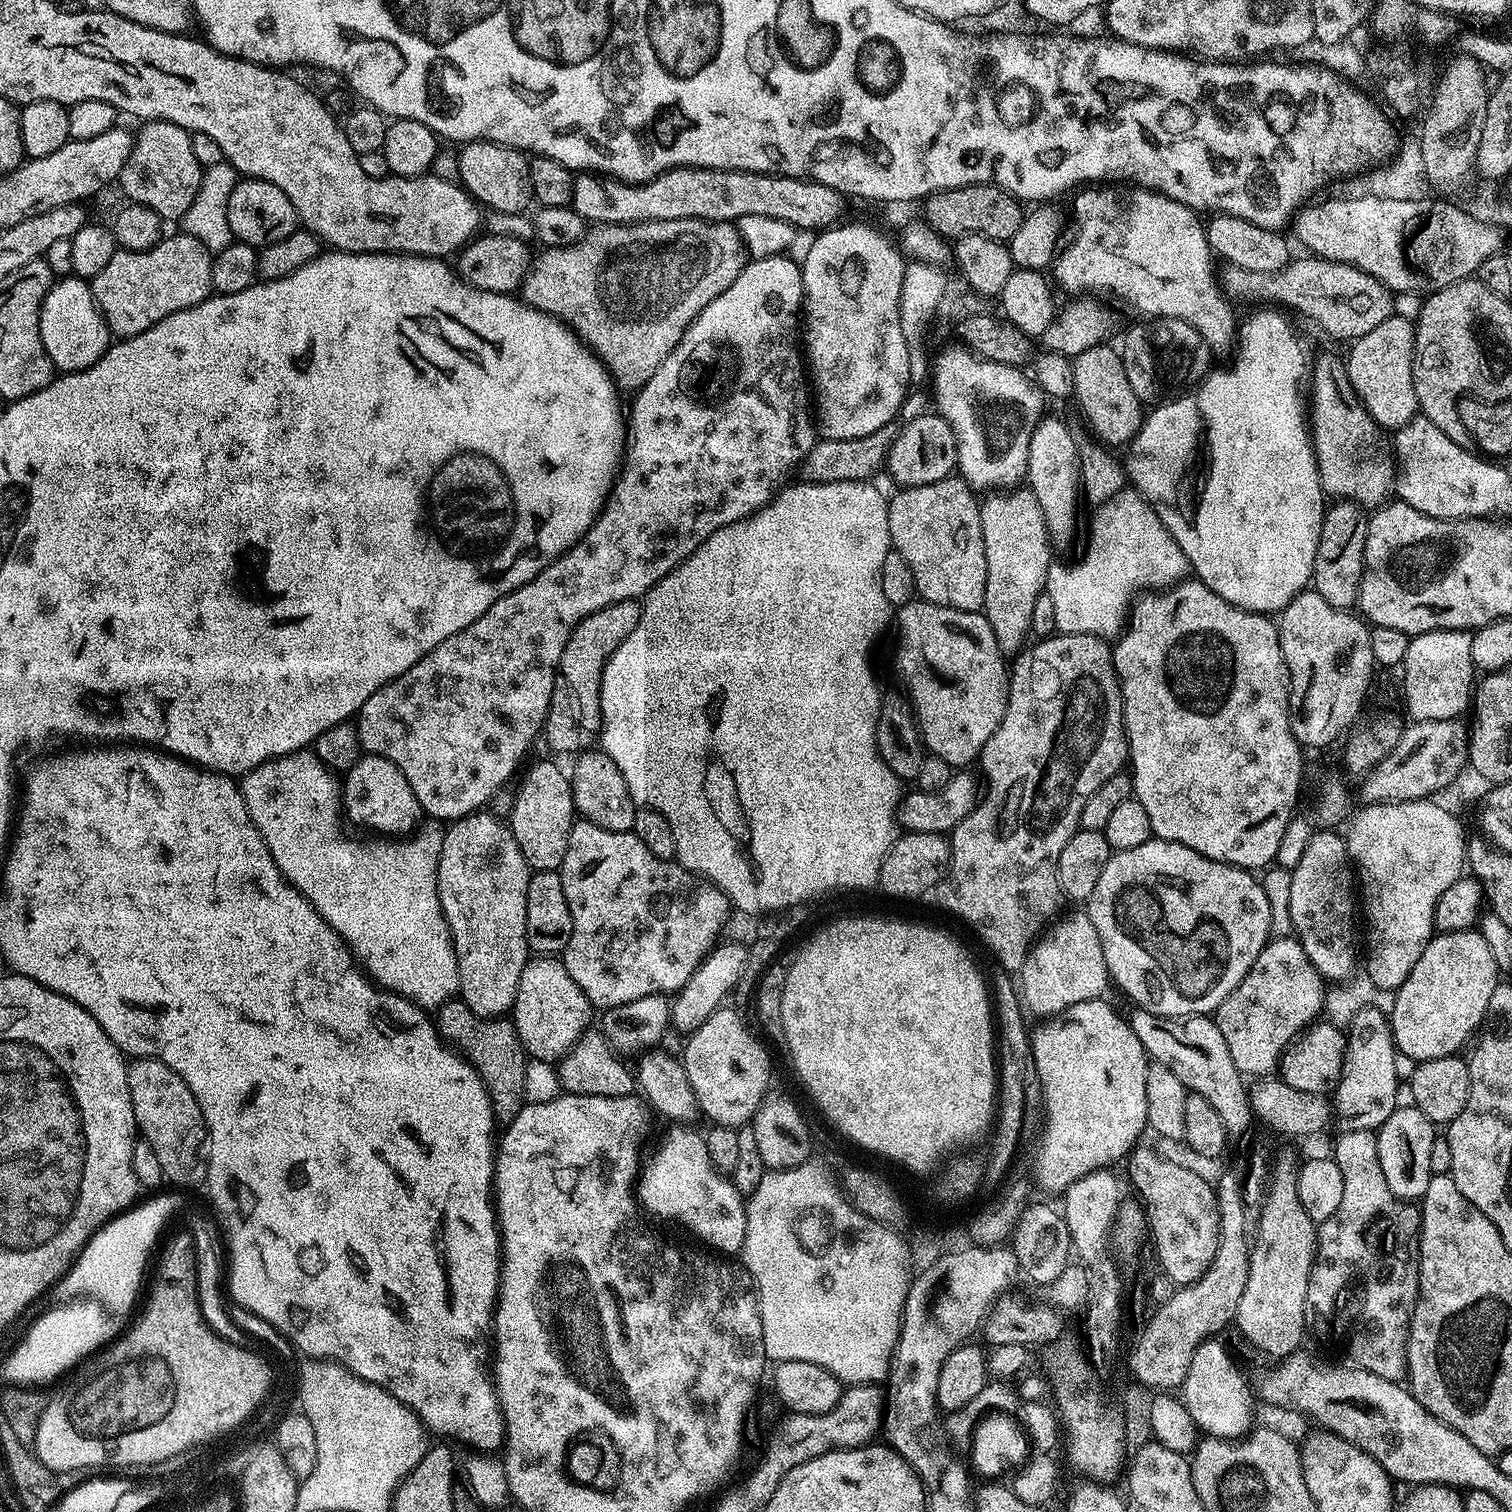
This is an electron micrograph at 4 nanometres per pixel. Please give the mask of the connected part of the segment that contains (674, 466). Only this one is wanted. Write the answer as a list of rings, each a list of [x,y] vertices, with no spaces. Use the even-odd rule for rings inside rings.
[[[781,254],[778,256],[764,256],[760,260],[749,259],[744,265],[744,269],[738,274],[738,278],[734,278],[734,282],[730,282],[730,286],[726,290],[722,290],[722,294],[718,294],[718,298],[714,298],[714,302],[710,302],[710,306],[706,306],[706,310],[702,310],[702,314],[698,314],[694,318],[694,322],[686,330],[686,334],[682,334],[682,338],[678,342],[678,346],[674,346],[674,350],[666,358],[666,362],[662,362],[662,366],[658,366],[658,370],[654,370],[654,378],[650,378],[646,382],[646,386],[642,386],[635,393],[636,401],[632,404],[632,413],[627,413],[626,416],[626,447],[623,457],[620,461],[620,470],[616,474],[616,481],[612,483],[612,490],[608,493],[608,499],[604,501],[604,507],[600,509],[600,515],[596,517],[596,521],[590,526],[588,533],[577,542],[569,552],[563,554],[554,561],[550,566],[543,568],[538,575],[535,576],[528,584],[523,584],[518,590],[514,590],[510,594],[500,596],[498,602],[494,602],[494,606],[490,606],[490,610],[486,610],[486,614],[482,614],[482,618],[478,618],[478,622],[470,622],[470,626],[466,626],[466,630],[462,630],[458,634],[450,634],[450,638],[446,638],[446,642],[442,642],[438,646],[434,646],[434,650],[430,650],[430,654],[426,654],[426,658],[422,658],[414,666],[410,666],[410,670],[406,670],[406,674],[402,674],[398,678],[391,680],[386,686],[382,686],[374,694],[370,694],[370,698],[366,698],[366,702],[360,707],[358,719],[355,721],[356,732],[360,736],[360,747],[365,753],[373,756],[381,756],[390,762],[394,762],[394,766],[398,766],[398,770],[402,770],[402,774],[406,774],[406,782],[410,782],[410,786],[414,790],[414,794],[418,798],[421,809],[425,813],[428,812],[436,820],[444,820],[443,822],[451,822],[453,820],[460,820],[463,816],[468,816],[472,812],[481,811],[485,807],[484,804],[491,796],[496,796],[500,792],[500,787],[511,778],[516,772],[516,767],[520,763],[525,763],[524,755],[532,748],[532,743],[538,740],[538,737],[544,730],[544,719],[548,713],[550,706],[550,698],[552,692],[558,686],[558,669],[560,667],[560,659],[562,658],[562,650],[566,650],[566,642],[570,642],[570,634],[578,626],[578,622],[582,622],[582,618],[586,618],[590,614],[594,614],[598,610],[602,610],[606,606],[610,606],[614,602],[622,602],[623,600],[635,600],[647,596],[650,589],[666,574],[670,574],[676,569],[687,556],[694,554],[694,550],[698,550],[698,546],[702,546],[702,542],[706,542],[706,538],[710,538],[710,534],[714,534],[714,530],[718,530],[722,526],[730,526],[734,522],[738,522],[742,518],[752,516],[758,511],[759,508],[765,508],[767,504],[772,501],[773,496],[781,491],[782,486],[787,485],[793,479],[792,475],[796,472],[796,467],[803,465],[807,461],[808,456],[814,450],[818,441],[818,428],[814,423],[814,400],[810,395],[810,376],[806,371],[806,360],[802,355],[801,340],[802,340],[802,305],[804,303],[804,270],[797,261],[793,260],[791,255]]]

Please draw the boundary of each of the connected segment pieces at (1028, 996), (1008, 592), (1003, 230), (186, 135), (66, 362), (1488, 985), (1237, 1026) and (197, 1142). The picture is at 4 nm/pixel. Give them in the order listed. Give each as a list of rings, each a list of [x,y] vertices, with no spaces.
[[[1080,910],[1059,920],[1037,939],[1018,973],[1023,1003],[1038,1016],[1055,1017],[1078,1002],[1099,999],[1110,984],[1101,938],[1088,914]]]
[[[1016,486],[1011,490],[992,490],[985,496],[988,497],[980,500],[982,538],[986,546],[986,598],[982,614],[990,622],[1001,650],[1005,654],[1016,654],[1025,647],[1024,639],[1029,639],[1034,602],[1038,602],[1038,598],[1045,595],[1048,571],[1054,567],[1054,560],[1052,560],[1054,545],[1042,506],[1030,487]]]
[[[968,184],[964,188],[947,188],[933,192],[923,201],[923,223],[929,224],[939,236],[949,242],[961,240],[963,236],[980,234],[986,238],[1008,242],[1022,226],[1026,217],[1021,201],[997,188],[995,184]]]
[[[150,120],[141,128],[144,129],[135,135],[130,158],[120,172],[119,187],[124,187],[131,203],[149,207],[162,221],[183,221],[194,194],[198,194],[202,175],[198,158],[194,158],[192,133],[165,120]]]
[[[60,278],[53,283],[40,307],[40,333],[46,354],[61,373],[81,372],[104,357],[105,350],[110,347],[108,323],[96,307],[87,279]]]
[[[1479,931],[1441,932],[1433,935],[1426,950],[1422,950],[1422,958],[1414,962],[1414,970],[1410,970],[1406,982],[1402,982],[1393,995],[1396,997],[1392,1000],[1392,1012],[1390,1008],[1390,1023],[1397,1053],[1417,1062],[1457,1055],[1461,1051],[1460,1047],[1468,1039],[1471,1041],[1483,1025],[1484,1015],[1490,1006],[1490,994],[1494,994],[1498,983],[1496,976],[1498,969],[1493,951]]]
[[[1289,934],[1269,939],[1262,954],[1254,958],[1254,966],[1250,966],[1246,978],[1238,982],[1236,989],[1218,1005],[1214,1013],[1218,1030],[1222,1030],[1222,1039],[1230,1049],[1230,1058],[1234,1058],[1234,1066],[1238,1066],[1240,1073],[1248,1078],[1264,1078],[1275,1073],[1284,1049],[1321,1015],[1325,991],[1324,977],[1310,962],[1306,950],[1295,935]]]
[[[136,1058],[128,1064],[128,1085],[139,1135],[154,1146],[165,1177],[176,1184],[201,1183],[206,1176],[201,1163],[206,1129],[204,1115],[188,1083],[160,1060]]]

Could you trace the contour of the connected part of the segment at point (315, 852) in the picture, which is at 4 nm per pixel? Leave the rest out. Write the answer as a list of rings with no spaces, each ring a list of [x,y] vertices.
[[[305,750],[303,752],[291,752],[285,756],[279,756],[273,760],[268,760],[262,766],[258,766],[254,773],[254,778],[244,778],[239,781],[240,793],[244,795],[246,810],[254,822],[254,826],[262,834],[278,870],[282,873],[288,883],[300,891],[305,898],[311,902],[330,922],[330,926],[340,937],[347,942],[348,947],[353,953],[366,965],[367,973],[381,987],[387,988],[389,992],[397,992],[399,996],[405,996],[407,1000],[418,1005],[425,1010],[435,1010],[441,1004],[453,999],[460,991],[460,975],[458,974],[458,962],[456,961],[456,951],[452,945],[452,931],[448,929],[448,923],[442,910],[442,902],[438,898],[438,886],[436,885],[436,871],[438,870],[438,858],[442,850],[443,831],[439,827],[428,828],[425,832],[420,833],[414,840],[396,844],[400,842],[382,842],[378,844],[360,845],[354,840],[347,840],[340,833],[340,820],[342,824],[342,788],[338,783],[337,777],[328,771],[328,767],[317,758],[315,751]]]

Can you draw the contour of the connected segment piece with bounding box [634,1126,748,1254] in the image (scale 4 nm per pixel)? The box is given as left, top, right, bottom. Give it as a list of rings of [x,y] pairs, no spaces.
[[[672,1126],[668,1133],[660,1140],[660,1149],[653,1154],[652,1157],[647,1157],[646,1163],[639,1169],[638,1172],[638,1183],[635,1185],[634,1192],[638,1197],[638,1204],[641,1209],[644,1208],[652,1216],[657,1216],[660,1220],[673,1220],[676,1224],[681,1224],[688,1232],[693,1232],[698,1239],[704,1244],[709,1244],[712,1248],[717,1248],[717,1253],[728,1254],[724,1252],[736,1252],[739,1253],[744,1246],[744,1239],[746,1238],[746,1214],[748,1209],[746,1207],[745,1197],[740,1193],[737,1188],[735,1188],[731,1182],[731,1179],[725,1173],[722,1173],[716,1169],[715,1166],[710,1162],[710,1154],[706,1154],[706,1142],[704,1141],[703,1135],[698,1131],[695,1132],[694,1129],[688,1128],[692,1126]]]

